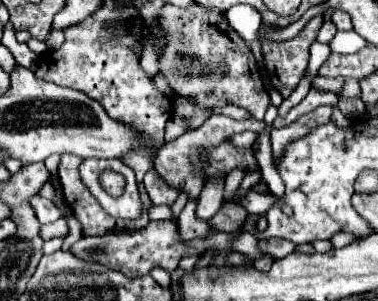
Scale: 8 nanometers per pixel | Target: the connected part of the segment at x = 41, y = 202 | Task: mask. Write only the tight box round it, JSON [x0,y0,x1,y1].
[29,193,63,223]

